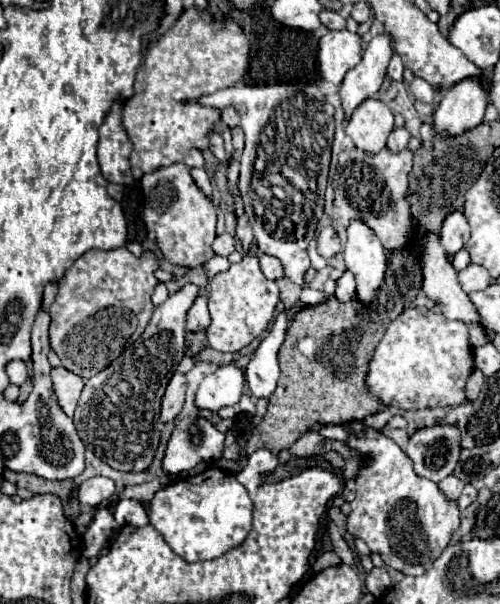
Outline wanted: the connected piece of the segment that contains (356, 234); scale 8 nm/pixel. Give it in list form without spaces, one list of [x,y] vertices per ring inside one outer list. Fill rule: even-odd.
[[[349,221],[345,243],[345,265],[355,275],[357,299],[369,307],[385,281],[387,253],[379,237],[363,223]]]

